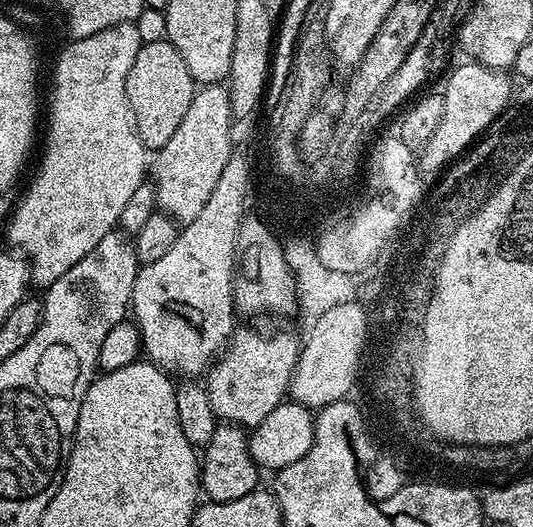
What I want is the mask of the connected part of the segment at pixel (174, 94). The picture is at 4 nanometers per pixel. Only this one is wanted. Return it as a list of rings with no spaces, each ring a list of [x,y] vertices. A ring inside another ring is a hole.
[[[168,40],[164,42],[142,42],[139,52],[135,52],[135,64],[131,64],[131,72],[127,72],[127,104],[133,117],[133,126],[137,130],[139,140],[146,151],[156,152],[171,140],[171,135],[179,129],[187,108],[191,108],[191,100],[195,93],[195,83],[191,72],[187,72],[187,64],[183,56],[179,56],[179,48]]]

